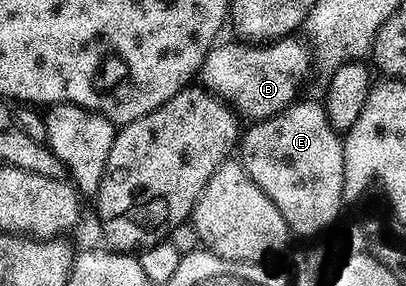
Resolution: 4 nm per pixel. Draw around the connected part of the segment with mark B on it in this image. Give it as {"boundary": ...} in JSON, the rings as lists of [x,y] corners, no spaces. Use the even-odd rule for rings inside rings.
{"boundary":[[[300,38],[244,46],[248,48],[213,47],[204,60],[203,87],[227,100],[241,117],[249,116],[252,122],[263,122],[281,116],[301,99],[300,87],[312,68],[312,56],[314,60],[313,49],[303,39],[296,39]]]}

